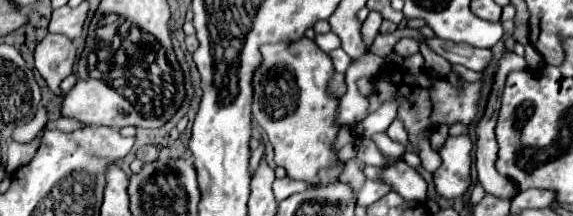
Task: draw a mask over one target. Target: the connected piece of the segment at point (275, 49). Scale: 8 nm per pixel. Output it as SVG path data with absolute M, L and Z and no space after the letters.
M308 38L296 40L296 44L264 44L260 54L260 68L252 78L252 118L266 132L274 148L274 162L286 168L288 178L318 186L318 170L336 160L330 144L338 134L338 126L334 126L338 100L326 94L334 66L328 54Z

